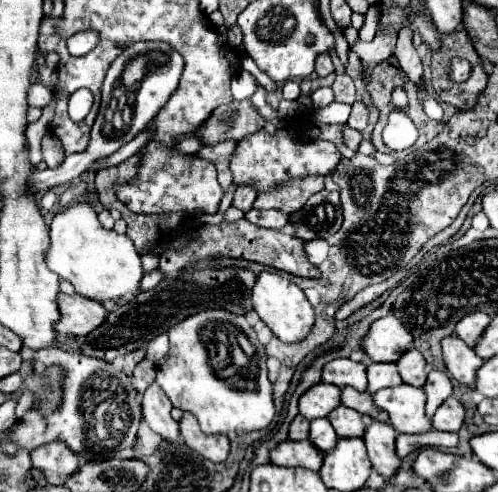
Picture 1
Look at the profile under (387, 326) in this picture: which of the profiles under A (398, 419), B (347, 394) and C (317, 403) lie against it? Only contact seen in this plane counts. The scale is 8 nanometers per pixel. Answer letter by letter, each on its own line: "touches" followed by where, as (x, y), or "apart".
A: apart
B: apart
C: apart

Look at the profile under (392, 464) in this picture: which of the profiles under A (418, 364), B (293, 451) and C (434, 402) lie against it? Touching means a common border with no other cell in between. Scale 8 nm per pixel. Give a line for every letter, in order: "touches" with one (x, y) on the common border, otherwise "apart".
A: apart
B: apart
C: apart

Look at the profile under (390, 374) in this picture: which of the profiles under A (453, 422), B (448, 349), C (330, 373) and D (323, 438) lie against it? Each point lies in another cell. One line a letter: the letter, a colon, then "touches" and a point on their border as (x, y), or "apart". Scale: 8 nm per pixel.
A: apart
B: apart
C: touches (366, 377)
D: apart

